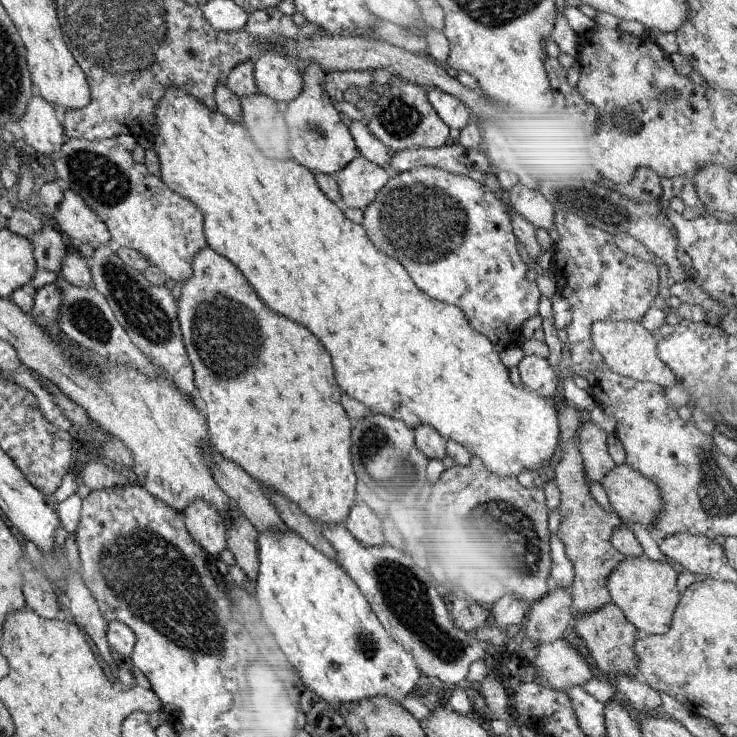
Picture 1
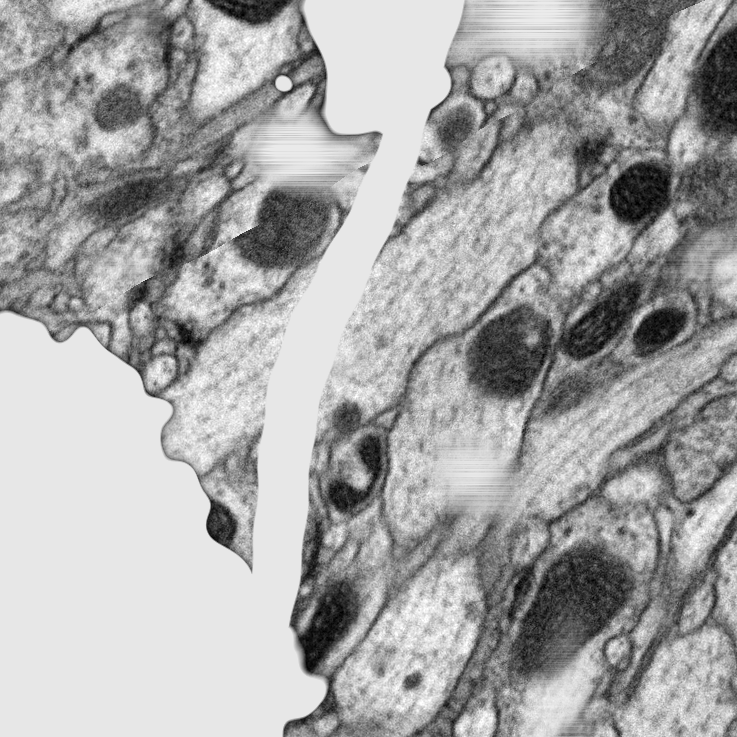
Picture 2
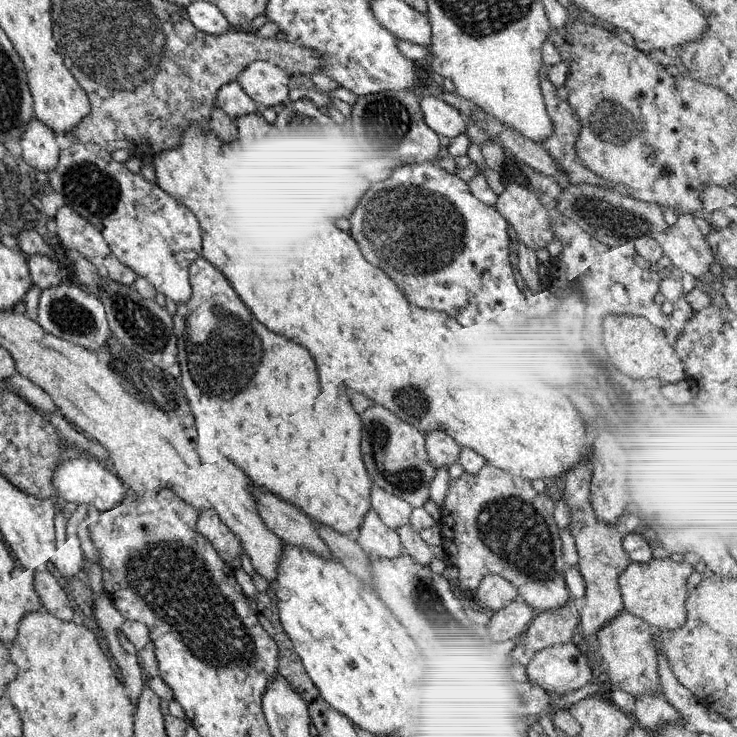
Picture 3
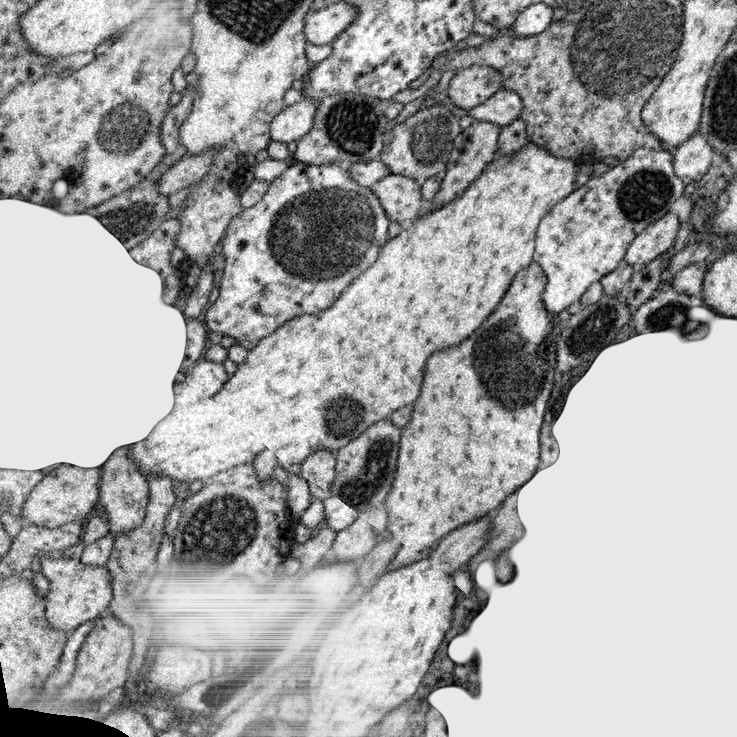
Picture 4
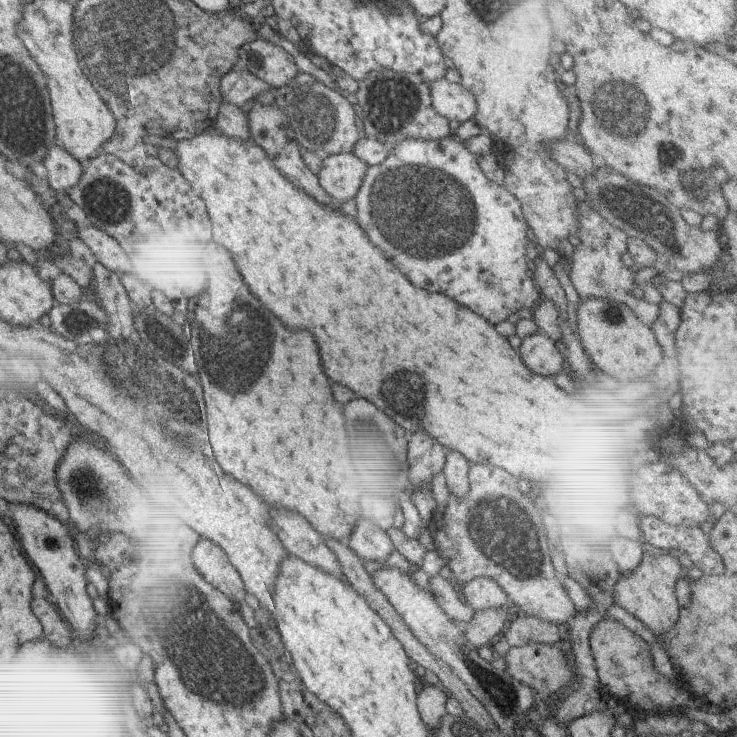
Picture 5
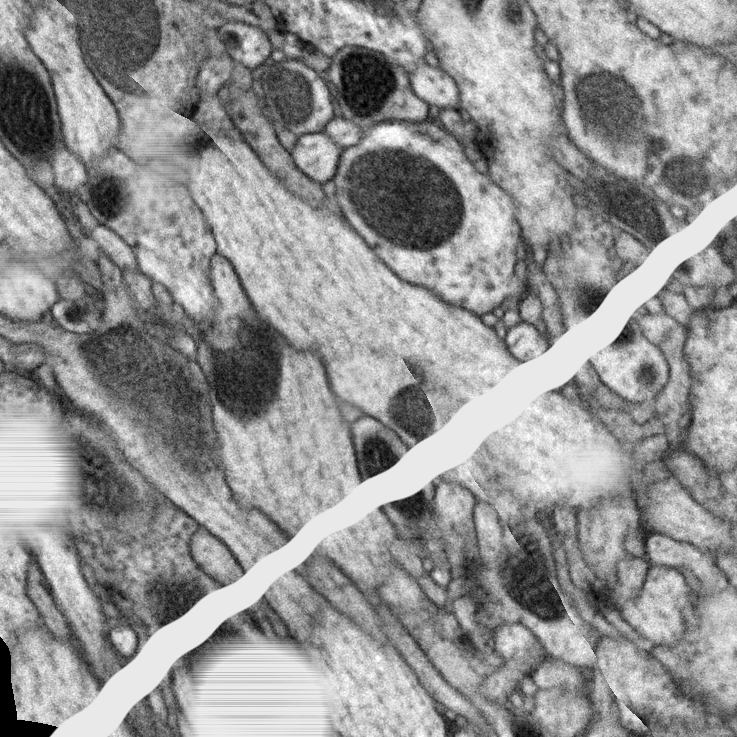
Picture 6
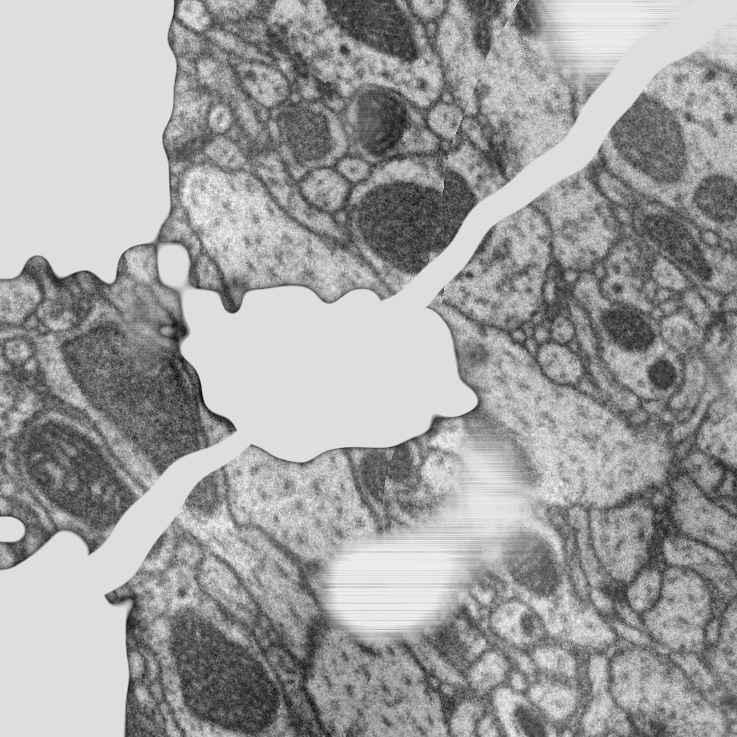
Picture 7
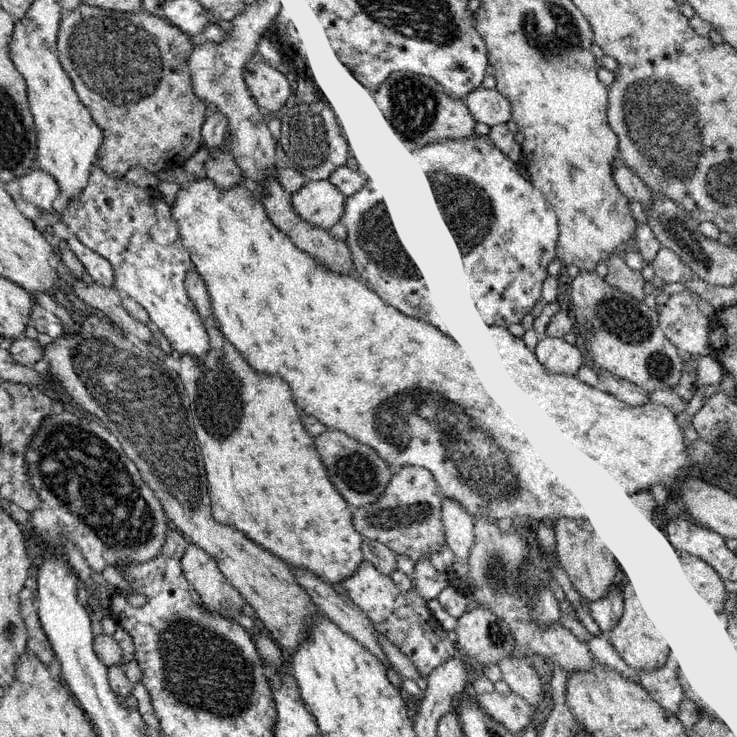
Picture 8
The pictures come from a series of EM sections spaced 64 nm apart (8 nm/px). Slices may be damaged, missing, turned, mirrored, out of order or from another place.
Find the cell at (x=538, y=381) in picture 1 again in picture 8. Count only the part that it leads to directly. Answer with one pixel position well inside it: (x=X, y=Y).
(x=559, y=357)

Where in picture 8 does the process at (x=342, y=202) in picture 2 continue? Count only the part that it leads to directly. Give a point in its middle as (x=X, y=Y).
(x=318, y=202)

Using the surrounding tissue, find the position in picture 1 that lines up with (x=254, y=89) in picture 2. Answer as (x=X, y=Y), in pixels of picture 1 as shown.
(x=492, y=97)

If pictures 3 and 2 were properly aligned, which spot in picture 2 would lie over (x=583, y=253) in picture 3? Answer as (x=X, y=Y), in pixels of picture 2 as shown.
(x=139, y=236)

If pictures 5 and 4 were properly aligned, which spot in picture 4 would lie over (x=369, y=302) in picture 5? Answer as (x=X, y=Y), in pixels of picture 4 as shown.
(x=375, y=325)

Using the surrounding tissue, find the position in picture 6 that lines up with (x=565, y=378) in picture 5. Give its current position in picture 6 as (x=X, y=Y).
(x=571, y=395)

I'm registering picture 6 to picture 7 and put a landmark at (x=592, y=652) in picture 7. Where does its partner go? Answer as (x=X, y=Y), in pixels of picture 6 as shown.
(x=594, y=673)

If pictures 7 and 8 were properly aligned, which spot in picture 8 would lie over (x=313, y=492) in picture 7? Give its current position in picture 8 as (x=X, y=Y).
(x=287, y=492)

